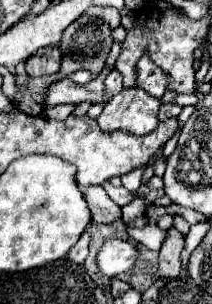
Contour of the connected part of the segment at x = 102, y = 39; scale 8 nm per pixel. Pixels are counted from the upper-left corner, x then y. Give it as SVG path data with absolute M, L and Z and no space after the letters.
M80 16L78 20L74 20L62 34L62 42L60 42L60 50L62 50L62 68L58 74L52 74L50 78L30 78L30 84L28 84L28 92L32 94L32 98L36 102L40 102L46 94L46 88L54 82L54 80L60 80L64 76L68 76L70 72L74 70L88 70L92 74L100 74L102 68L104 68L104 60L110 52L110 46L112 46L112 28L108 26L108 22L100 20L100 18L90 18L90 16Z

